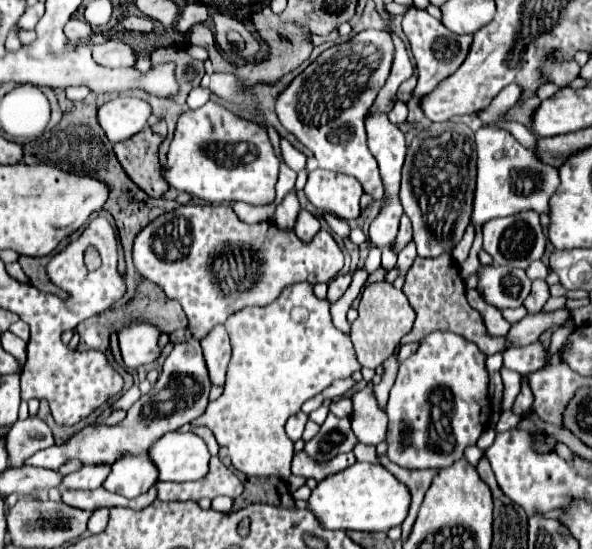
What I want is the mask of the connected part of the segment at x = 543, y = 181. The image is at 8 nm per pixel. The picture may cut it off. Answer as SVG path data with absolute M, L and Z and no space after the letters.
M479 128L475 134L477 146L475 206L473 224L477 230L493 218L513 216L525 210L549 216L549 198L557 192L559 170L545 166L535 152L523 148L509 132L495 128Z

